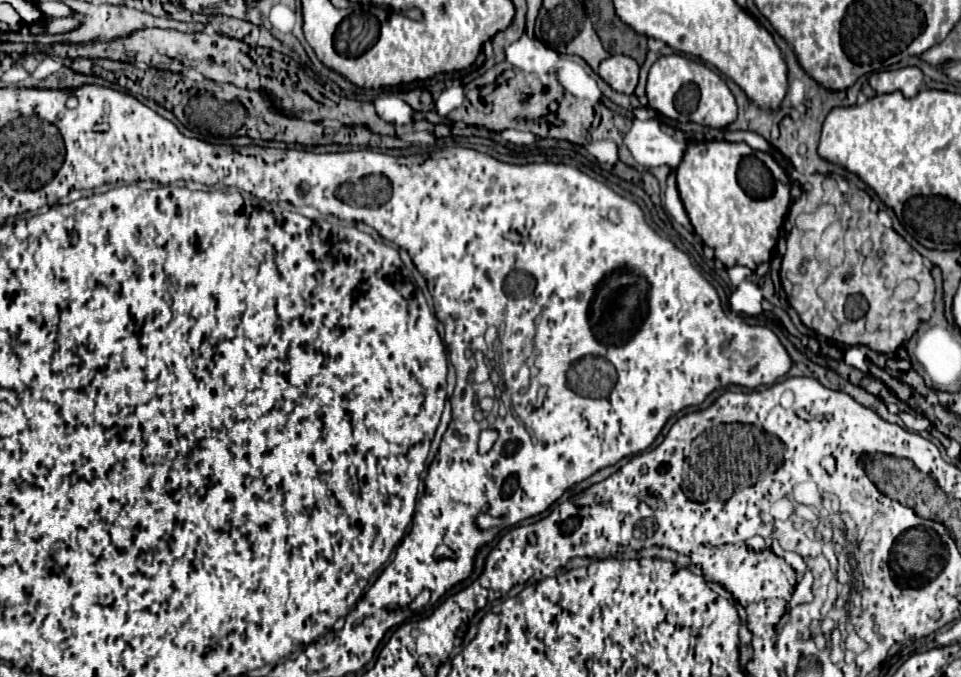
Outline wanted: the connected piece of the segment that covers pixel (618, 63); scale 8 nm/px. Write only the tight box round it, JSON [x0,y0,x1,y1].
[598,56,640,94]

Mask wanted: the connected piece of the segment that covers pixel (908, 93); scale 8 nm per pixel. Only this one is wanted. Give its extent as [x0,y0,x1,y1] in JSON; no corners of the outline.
[870,66,922,98]

